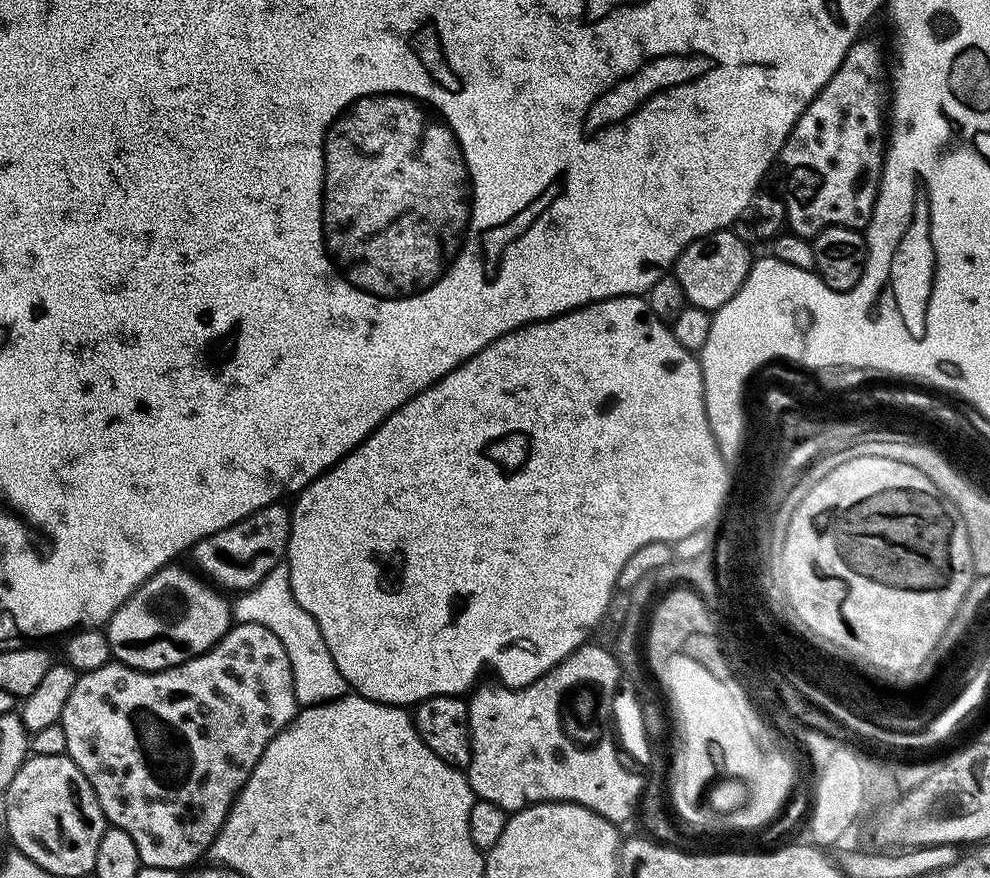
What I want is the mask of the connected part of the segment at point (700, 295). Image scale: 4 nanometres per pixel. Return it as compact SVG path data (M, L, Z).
M735 230L706 234L690 242L674 265L674 275L682 286L685 301L711 313L726 306L726 302L742 290L742 282L746 282L746 274L750 274L754 259L751 250L747 240L742 239Z

